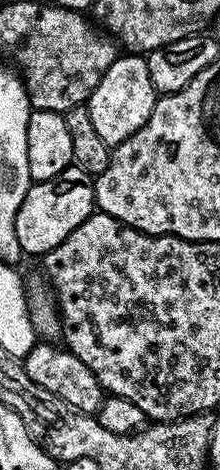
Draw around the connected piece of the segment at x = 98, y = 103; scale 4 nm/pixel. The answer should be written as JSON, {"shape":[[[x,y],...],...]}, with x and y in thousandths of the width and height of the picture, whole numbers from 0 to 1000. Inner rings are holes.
{"shape":[[[641,113],[555,115],[459,157],[459,168],[395,213],[395,249],[432,270],[432,283],[500,309],[555,304],[595,291],[668,257],[700,219],[723,209],[695,191],[668,155],[668,123]]]}

